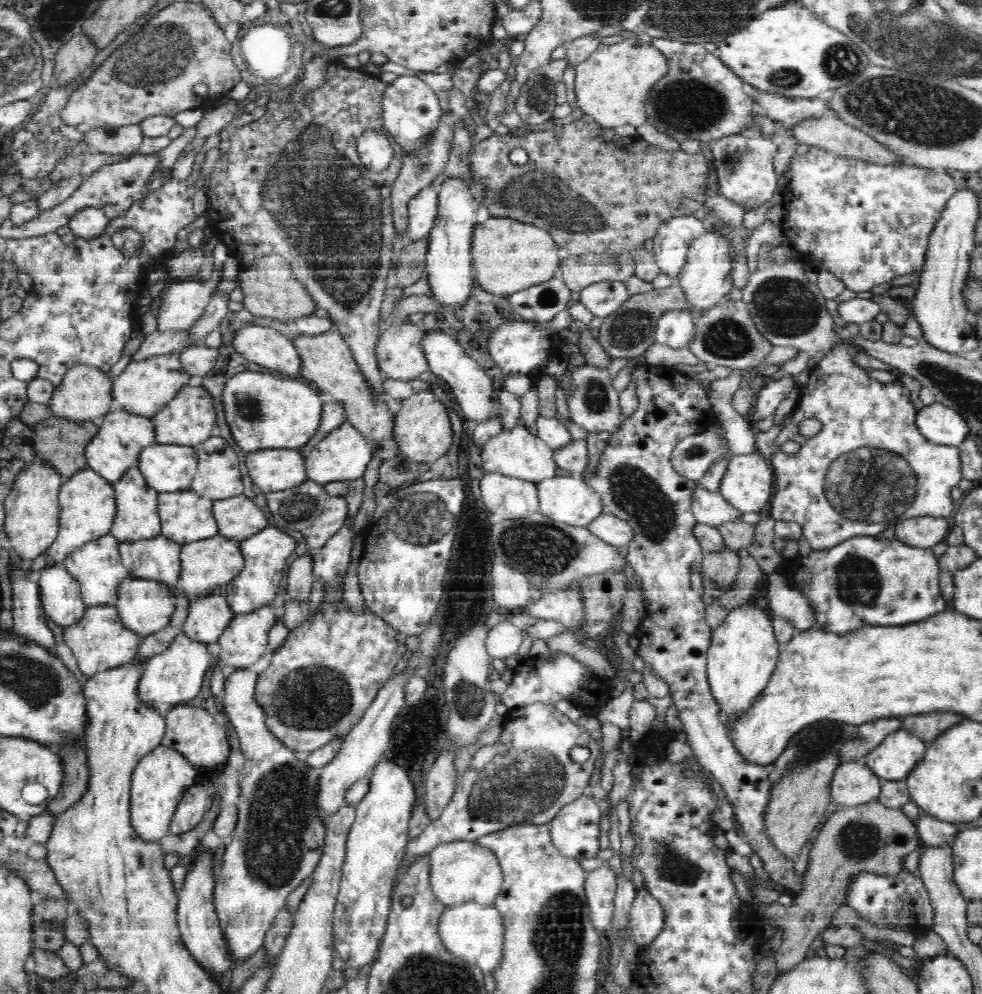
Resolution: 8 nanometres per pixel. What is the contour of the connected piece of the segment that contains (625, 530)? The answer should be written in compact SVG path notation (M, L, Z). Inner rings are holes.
M602 513L587 526L587 529L594 536L615 547L620 546L625 549L633 540L633 530L630 525L611 514Z

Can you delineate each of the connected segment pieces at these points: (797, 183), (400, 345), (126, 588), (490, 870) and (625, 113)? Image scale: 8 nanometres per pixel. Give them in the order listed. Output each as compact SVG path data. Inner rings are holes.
M812 146L807 153L804 153L804 156L794 155L792 160L792 178L789 178L785 191L783 191L784 200L782 203L783 208L788 214L786 214L786 220L780 225L780 228L785 235L785 239L792 242L794 249L800 251L807 258L812 258L811 267L816 264L817 268L818 264L822 264L822 260L824 260L824 266L828 268L828 272L838 276L847 288L856 293L870 291L872 286L888 283L888 280L892 281L892 279L898 276L911 273L920 274L926 260L930 236L939 218L942 217L946 204L956 191L958 191L958 186L956 186L954 179L946 171L941 171L940 169L929 169L904 163L896 166L893 163L866 162L860 158L835 155L823 148Z
M399 321L382 331L378 338L376 358L384 378L412 380L429 370L422 349L426 331L421 324Z
M126 577L120 584L117 594L117 614L121 623L128 629L134 630L143 638L166 628L170 616L175 609L177 592L174 587L167 586L157 579Z
M454 840L440 842L429 854L429 881L436 898L447 906L474 901L481 905L493 904L500 894L503 872L494 853L475 841Z
M630 37L622 42L601 44L586 60L576 66L574 94L583 114L591 116L600 126L616 128L624 124L640 126L648 122L645 102L653 84L669 69L668 58L651 43Z

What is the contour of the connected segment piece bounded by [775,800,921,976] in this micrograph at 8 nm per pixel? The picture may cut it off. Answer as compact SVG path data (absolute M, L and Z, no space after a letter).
M877 800L838 808L830 815L812 842L802 892L794 896L792 905L786 907L782 918L776 921L781 928L781 943L775 951L778 976L806 960L812 941L831 926L834 912L846 904L846 882L850 882L858 870L870 870L870 874L898 874L898 870L904 868L904 858L920 845L915 820Z

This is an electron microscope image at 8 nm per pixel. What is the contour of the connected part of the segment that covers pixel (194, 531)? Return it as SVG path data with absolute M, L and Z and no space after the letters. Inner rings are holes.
M192 490L158 493L158 510L161 522L160 534L178 544L185 545L219 534L213 515L213 500Z

